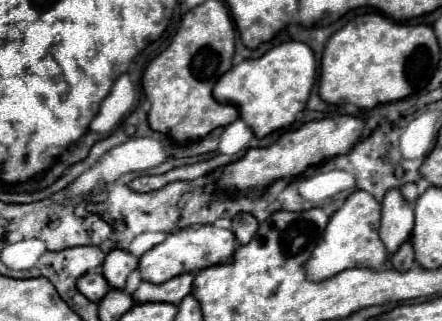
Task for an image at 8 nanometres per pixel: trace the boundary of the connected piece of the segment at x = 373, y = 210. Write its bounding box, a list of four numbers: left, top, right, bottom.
[306,191,388,281]

